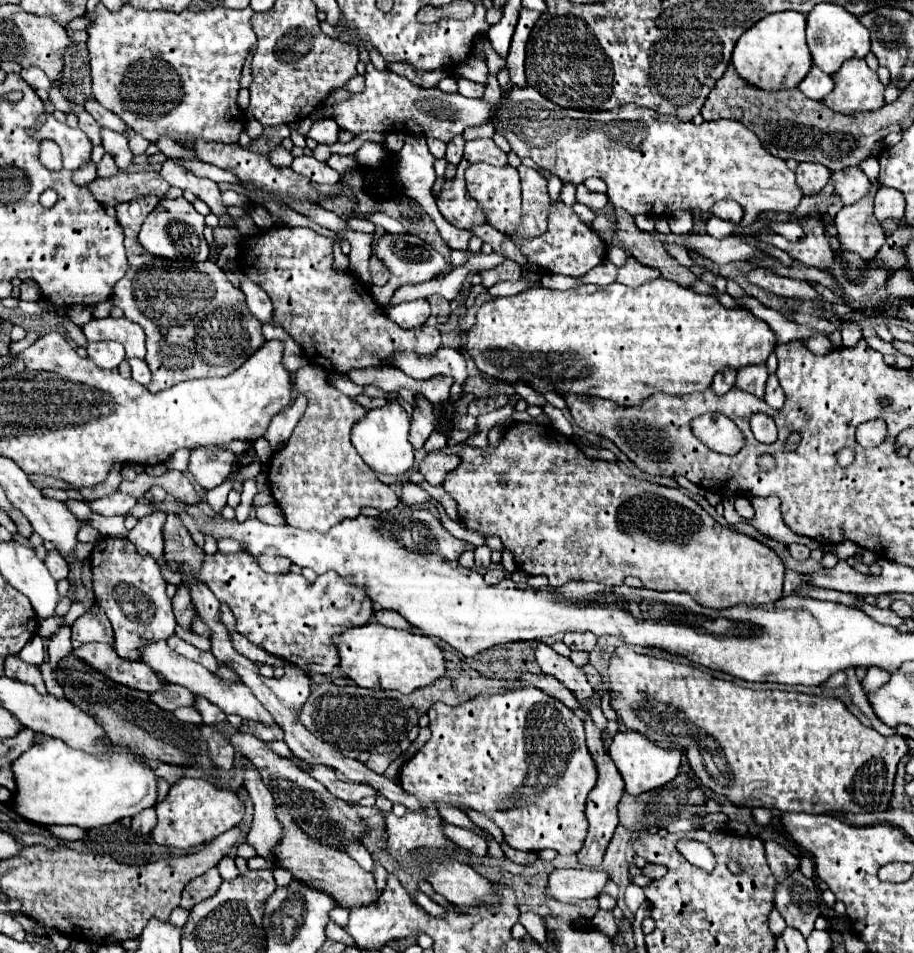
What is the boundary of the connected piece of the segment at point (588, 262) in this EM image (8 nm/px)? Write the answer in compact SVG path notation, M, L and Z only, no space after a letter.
M563 201L551 203L549 213L549 231L535 239L515 239L517 247L527 255L529 261L533 261L541 271L545 273L559 273L567 277L583 277L587 271L591 271L595 265L599 265L605 255L607 247L599 239L595 231L591 231L573 209L565 207Z

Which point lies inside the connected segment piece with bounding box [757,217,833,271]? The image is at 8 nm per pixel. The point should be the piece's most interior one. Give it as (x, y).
(814, 251)

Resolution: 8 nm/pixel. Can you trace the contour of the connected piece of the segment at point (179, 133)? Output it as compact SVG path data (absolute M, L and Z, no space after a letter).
M97 3L93 11L83 15L89 21L87 47L91 57L93 97L151 143L155 143L159 135L173 139L195 135L205 141L237 143L239 135L245 131L245 117L241 117L243 111L237 105L241 69L249 55L249 47L257 43L249 23L253 13L255 11L251 7L239 11L215 7L199 13L189 9L173 13L141 11L131 5L123 5L119 11L109 11L103 3Z

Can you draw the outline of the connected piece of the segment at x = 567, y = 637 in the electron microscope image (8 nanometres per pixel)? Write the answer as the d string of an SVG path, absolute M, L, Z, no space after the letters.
M572 632L564 635L563 642L572 651L593 651L597 645L597 637L591 632Z

